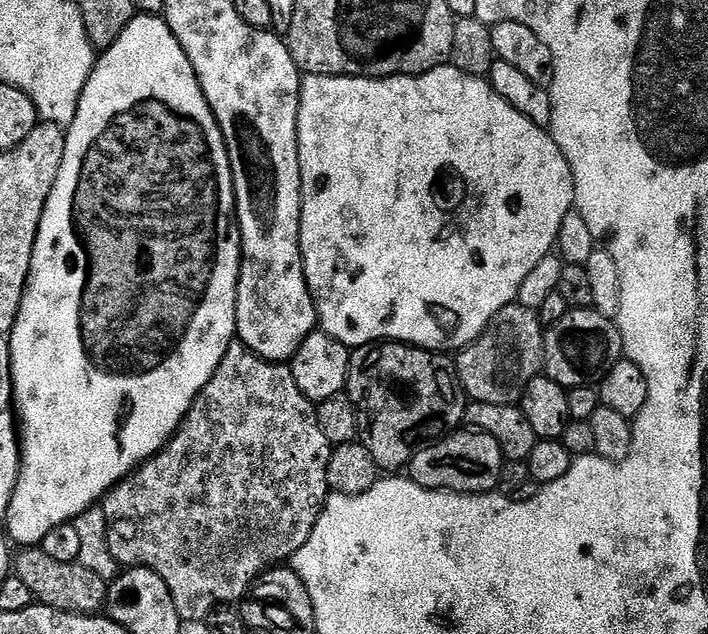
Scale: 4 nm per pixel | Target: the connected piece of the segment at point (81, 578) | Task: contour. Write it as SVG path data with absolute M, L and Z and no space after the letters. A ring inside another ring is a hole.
M24 550L15 557L14 572L20 580L37 596L41 605L56 608L59 612L79 612L81 614L96 614L110 596L109 581L104 581L96 572L83 568L83 563L67 564L50 558L43 550Z

